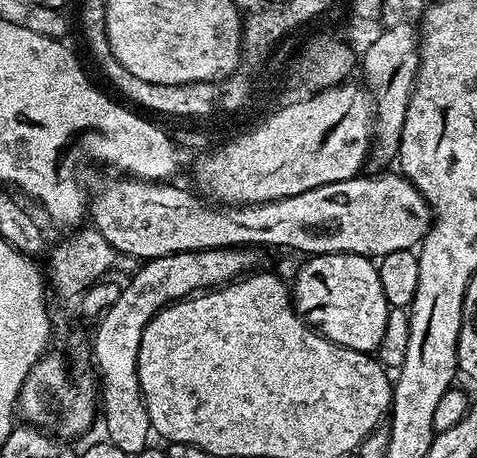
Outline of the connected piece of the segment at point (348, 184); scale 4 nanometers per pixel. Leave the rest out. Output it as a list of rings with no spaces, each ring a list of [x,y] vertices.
[[[392,171],[377,172],[380,173],[377,177],[357,175],[342,179],[342,183],[326,183],[322,187],[302,191],[302,195],[239,207],[217,207],[205,203],[191,188],[179,189],[172,185],[176,183],[153,183],[124,175],[119,178],[121,181],[108,181],[96,194],[91,194],[90,221],[92,217],[91,224],[100,232],[102,239],[106,239],[106,243],[116,249],[117,254],[143,259],[145,262],[180,252],[266,245],[273,245],[276,249],[293,249],[303,255],[357,253],[363,257],[382,259],[391,253],[415,250],[432,228],[432,208],[424,196],[409,183],[407,177],[396,171],[388,172]]]

